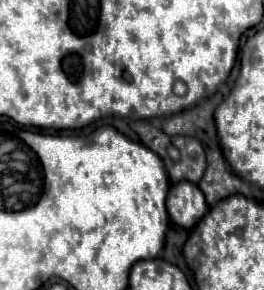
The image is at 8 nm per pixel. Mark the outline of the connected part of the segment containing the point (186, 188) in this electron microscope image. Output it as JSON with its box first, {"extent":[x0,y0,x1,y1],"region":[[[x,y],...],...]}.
{"extent":[167,181,207,229],"region":[[[189,181],[171,185],[167,207],[169,219],[183,229],[191,229],[207,211],[207,203],[201,189]]]}

